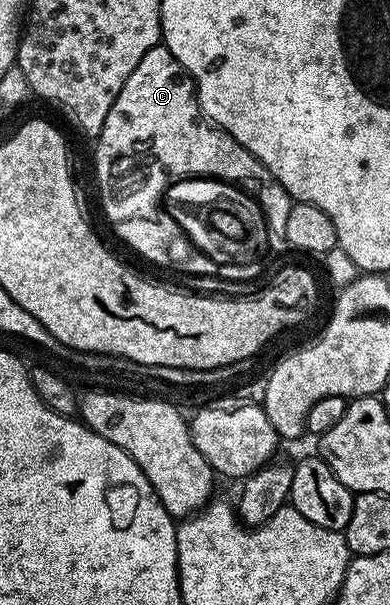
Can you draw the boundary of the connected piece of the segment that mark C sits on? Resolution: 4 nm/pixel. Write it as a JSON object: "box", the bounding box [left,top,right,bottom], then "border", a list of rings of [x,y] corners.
{"box":[94,46,294,245],"border":[[[157,46],[142,54],[142,62],[138,62],[134,74],[126,78],[126,86],[122,86],[122,94],[118,94],[114,106],[110,106],[110,114],[106,114],[106,122],[99,136],[95,137],[94,144],[94,182],[108,182],[110,166],[134,166],[140,170],[140,176],[144,176],[146,182],[150,182],[152,176],[168,180],[168,172],[216,172],[216,176],[228,176],[228,180],[233,180],[245,197],[254,201],[263,215],[264,223],[268,225],[269,245],[285,243],[286,226],[290,223],[290,210],[294,203],[292,195],[282,186],[282,182],[278,182],[278,178],[274,178],[274,174],[270,174],[270,170],[266,170],[266,166],[262,166],[257,156],[246,150],[246,146],[239,144],[229,132],[223,132],[209,123],[200,110],[192,77],[168,48]]]}

